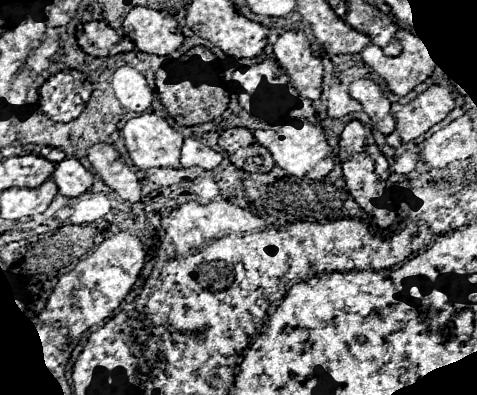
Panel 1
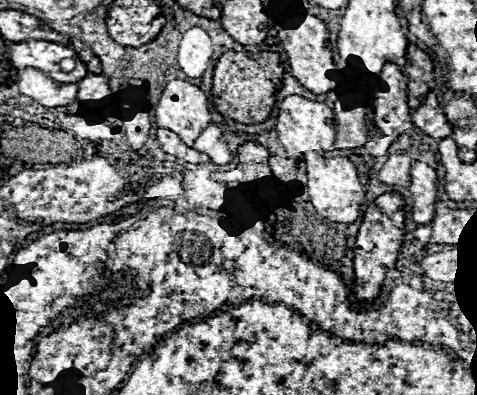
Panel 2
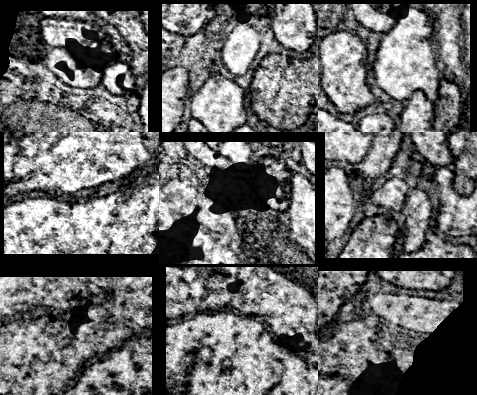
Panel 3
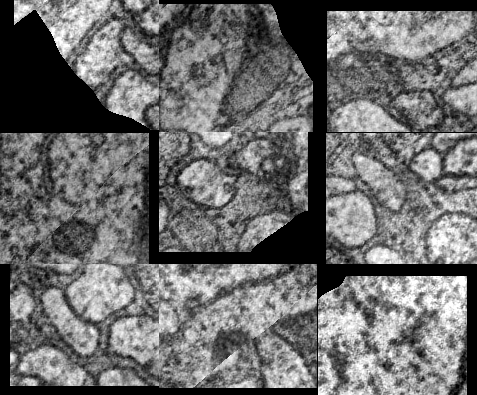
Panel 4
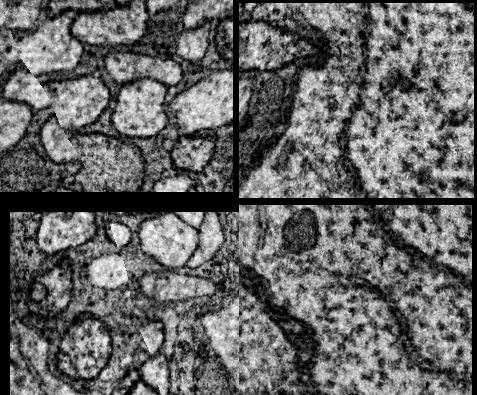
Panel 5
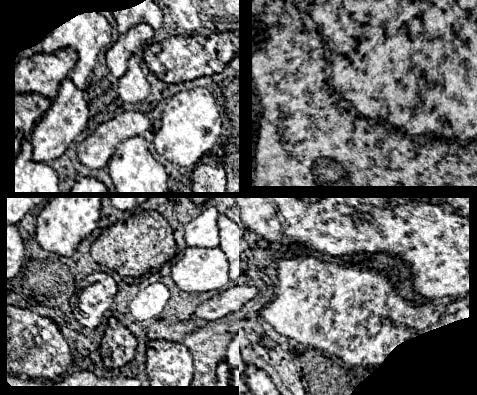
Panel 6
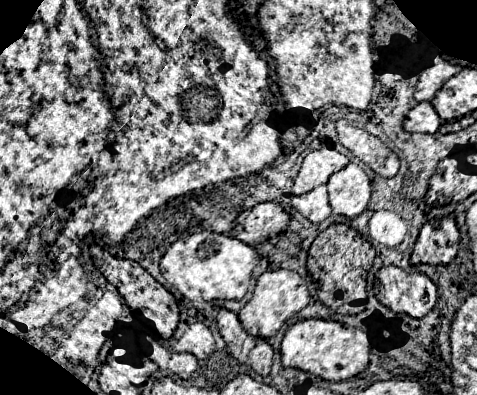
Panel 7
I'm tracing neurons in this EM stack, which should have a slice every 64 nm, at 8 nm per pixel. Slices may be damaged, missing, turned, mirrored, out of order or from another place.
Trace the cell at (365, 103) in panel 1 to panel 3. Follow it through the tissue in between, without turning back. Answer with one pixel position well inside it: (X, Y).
(417, 210)

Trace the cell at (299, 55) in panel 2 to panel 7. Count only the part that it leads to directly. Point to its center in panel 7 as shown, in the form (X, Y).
(329, 349)

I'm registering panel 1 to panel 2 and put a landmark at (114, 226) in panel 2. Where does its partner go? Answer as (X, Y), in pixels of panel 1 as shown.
(139, 303)

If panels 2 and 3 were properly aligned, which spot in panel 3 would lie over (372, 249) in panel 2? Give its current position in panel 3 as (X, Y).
(330, 279)

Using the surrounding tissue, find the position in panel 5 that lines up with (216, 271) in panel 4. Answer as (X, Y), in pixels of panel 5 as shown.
(379, 94)

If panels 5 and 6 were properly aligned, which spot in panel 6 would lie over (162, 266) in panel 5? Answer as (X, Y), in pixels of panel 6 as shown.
(211, 295)

